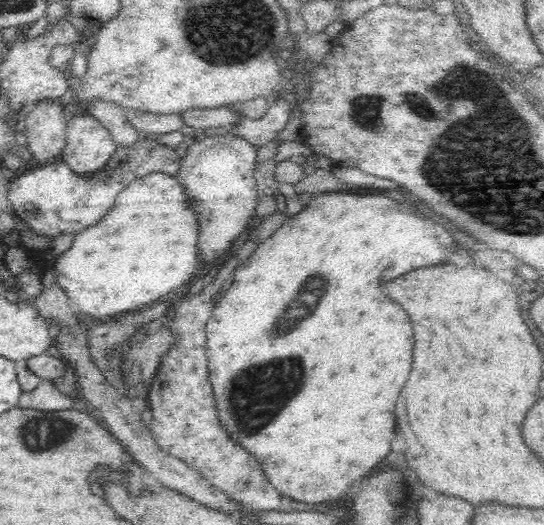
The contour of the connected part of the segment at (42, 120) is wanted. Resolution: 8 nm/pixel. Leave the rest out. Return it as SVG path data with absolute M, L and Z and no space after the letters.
M43 99L24 111L19 118L26 135L27 149L36 165L59 158L67 140L64 106L57 99Z

